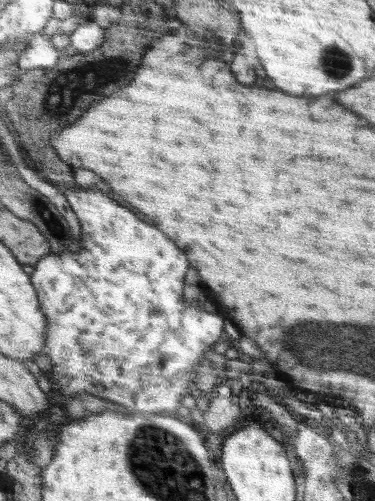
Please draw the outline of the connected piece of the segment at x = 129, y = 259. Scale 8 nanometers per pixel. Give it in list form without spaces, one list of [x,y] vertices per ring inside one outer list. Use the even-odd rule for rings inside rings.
[[[88,187],[88,189],[68,189],[62,191],[64,195],[66,195],[66,200],[70,204],[72,211],[76,214],[78,221],[81,226],[81,241],[82,246],[74,250],[74,253],[70,251],[66,251],[60,254],[50,254],[48,257],[43,257],[42,260],[38,261],[38,263],[34,264],[34,272],[32,276],[32,281],[36,281],[36,289],[40,289],[40,301],[44,301],[44,309],[48,309],[48,317],[52,317],[52,333],[48,333],[48,329],[46,329],[46,342],[44,343],[44,354],[48,355],[51,359],[52,363],[52,376],[53,378],[49,378],[45,373],[44,375],[47,377],[48,381],[50,381],[51,385],[55,383],[59,385],[58,393],[60,396],[60,400],[68,398],[68,396],[74,396],[74,394],[78,394],[78,392],[88,392],[89,394],[94,394],[94,397],[102,398],[108,401],[112,401],[116,404],[119,404],[123,408],[127,408],[131,412],[138,414],[150,414],[150,413],[158,413],[158,411],[174,411],[174,409],[178,409],[180,407],[180,403],[182,403],[182,397],[188,394],[188,387],[190,387],[190,371],[200,363],[200,359],[204,357],[204,351],[208,351],[218,339],[220,339],[220,335],[224,333],[224,319],[220,317],[220,315],[214,315],[214,313],[206,313],[206,311],[200,311],[200,309],[196,309],[194,305],[188,305],[188,303],[184,303],[184,299],[182,299],[182,291],[184,291],[184,277],[186,277],[186,271],[188,271],[188,267],[190,267],[190,263],[188,263],[188,259],[186,259],[186,255],[174,245],[174,241],[172,239],[168,239],[162,231],[158,231],[154,225],[150,225],[150,223],[146,223],[146,221],[142,221],[140,217],[136,217],[128,207],[122,207],[120,203],[116,203],[114,199],[110,199],[108,195],[104,195],[98,187]]]

